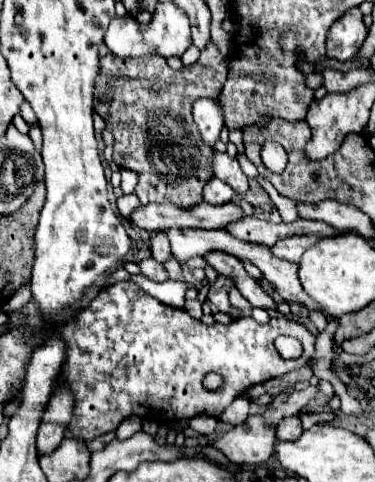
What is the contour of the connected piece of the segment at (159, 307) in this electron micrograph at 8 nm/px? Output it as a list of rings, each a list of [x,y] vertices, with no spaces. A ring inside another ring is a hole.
[[[115,282],[109,288],[103,288],[87,308],[81,308],[71,320],[57,324],[53,330],[63,338],[67,348],[67,358],[61,366],[59,378],[69,386],[75,398],[73,418],[67,424],[67,430],[85,442],[117,430],[117,426],[131,416],[139,416],[141,420],[151,420],[157,424],[165,424],[169,420],[189,420],[197,414],[219,418],[219,414],[253,384],[267,382],[305,366],[315,350],[315,336],[301,324],[283,316],[271,318],[271,322],[265,326],[257,324],[253,318],[239,318],[227,326],[205,326],[203,322],[191,318],[185,310],[161,304],[133,282]],[[279,334],[301,340],[303,354],[295,360],[281,358],[273,346],[273,340]],[[209,372],[215,372],[223,378],[223,384],[217,390],[207,390],[203,386],[203,378]]]

